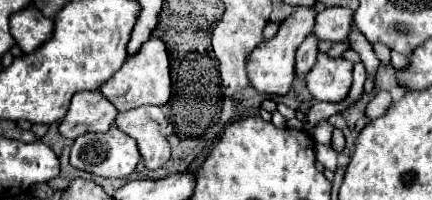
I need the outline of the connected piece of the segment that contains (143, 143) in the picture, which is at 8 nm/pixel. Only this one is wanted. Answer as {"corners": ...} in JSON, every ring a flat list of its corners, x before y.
{"corners":[[136,107,116,115,120,131,136,139,142,159,148,169,158,169,170,159,170,143,160,133,162,125,168,125,168,117,160,107]]}

